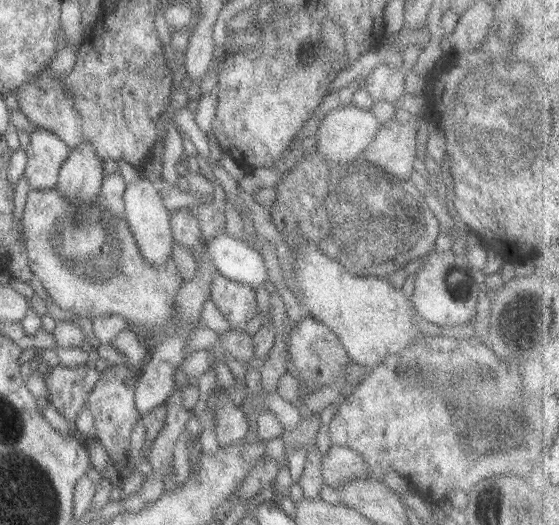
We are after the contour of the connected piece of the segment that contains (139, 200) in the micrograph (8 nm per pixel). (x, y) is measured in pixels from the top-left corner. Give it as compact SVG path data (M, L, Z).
M140 177L137 182L125 186L122 194L124 204L122 219L130 230L133 241L137 245L139 256L143 258L143 261L152 266L161 266L170 258L173 241L169 228L168 214L170 211L163 206L155 185L156 183Z

